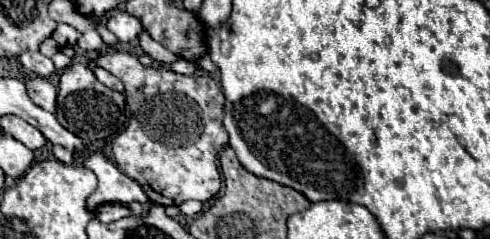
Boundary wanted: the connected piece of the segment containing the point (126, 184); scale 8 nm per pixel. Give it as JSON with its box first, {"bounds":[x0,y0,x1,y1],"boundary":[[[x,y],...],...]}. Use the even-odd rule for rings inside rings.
{"bounds":[82,153,148,213],"boundary":[[[90,153],[82,161],[82,167],[90,169],[98,177],[96,191],[86,199],[88,211],[94,213],[104,203],[128,205],[132,201],[140,201],[140,203],[148,201],[142,187],[126,173],[122,173],[104,153]]]}

